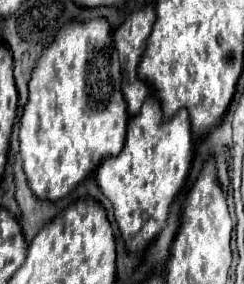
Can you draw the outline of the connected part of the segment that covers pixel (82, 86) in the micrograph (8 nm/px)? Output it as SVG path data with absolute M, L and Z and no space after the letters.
M92 19L88 23L66 23L56 39L48 45L36 63L30 79L30 97L20 119L20 155L24 173L36 199L56 203L74 191L86 177L90 177L104 157L118 155L126 137L126 103L120 91L120 63L112 45L112 31L106 19Z

